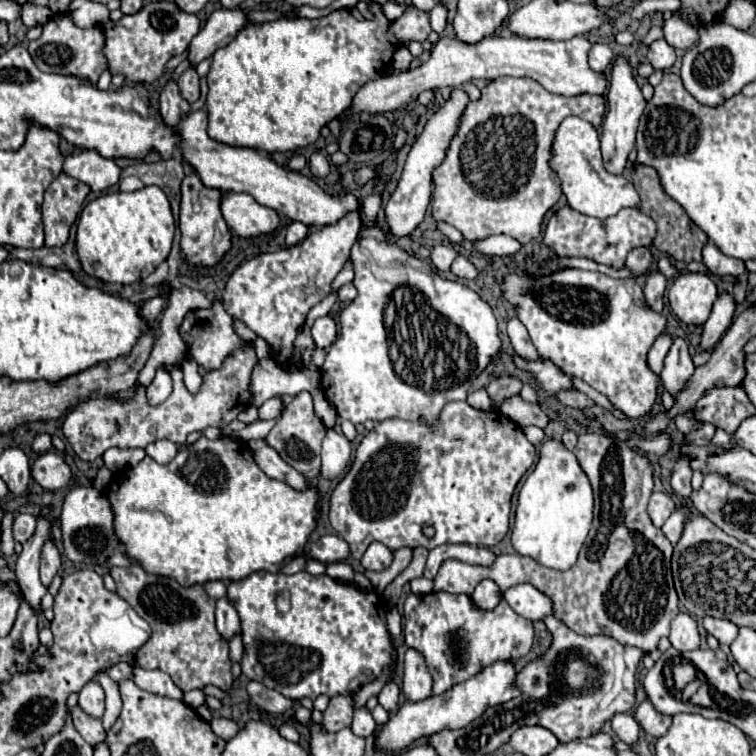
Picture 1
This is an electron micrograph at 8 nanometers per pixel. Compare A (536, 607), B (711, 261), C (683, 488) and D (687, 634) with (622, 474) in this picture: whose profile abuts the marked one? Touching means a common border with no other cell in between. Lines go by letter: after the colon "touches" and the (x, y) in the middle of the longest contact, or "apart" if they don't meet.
A: touches (535, 588)
B: apart
C: apart
D: touches (671, 621)

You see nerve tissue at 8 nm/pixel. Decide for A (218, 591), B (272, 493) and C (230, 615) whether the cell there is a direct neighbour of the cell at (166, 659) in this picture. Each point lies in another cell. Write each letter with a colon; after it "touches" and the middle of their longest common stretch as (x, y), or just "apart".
A: touches (207, 593)
B: touches (165, 576)
C: touches (216, 626)

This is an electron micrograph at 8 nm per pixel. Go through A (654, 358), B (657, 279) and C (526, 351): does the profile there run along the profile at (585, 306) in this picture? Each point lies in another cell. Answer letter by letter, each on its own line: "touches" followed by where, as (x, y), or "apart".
A: touches (647, 354)
B: touches (645, 301)
C: touches (529, 336)

